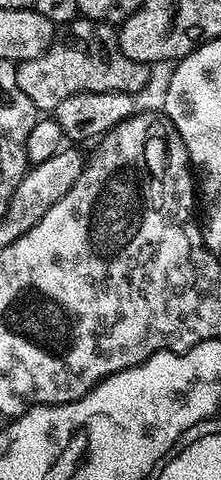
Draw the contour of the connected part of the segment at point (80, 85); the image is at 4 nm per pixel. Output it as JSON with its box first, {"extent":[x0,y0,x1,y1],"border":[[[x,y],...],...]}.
{"extent":[16,16,149,112],"border":[[[80,16],[63,27],[62,33],[42,56],[16,66],[18,88],[30,96],[37,111],[54,112],[66,96],[82,92],[122,92],[133,96],[148,86],[149,63],[130,60],[122,52],[117,31],[106,22]]]}

